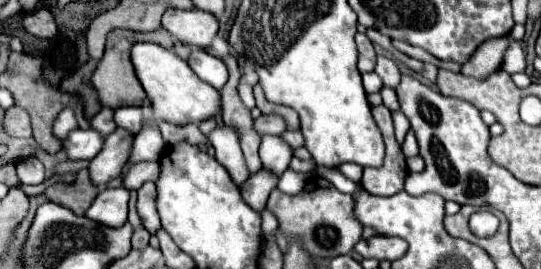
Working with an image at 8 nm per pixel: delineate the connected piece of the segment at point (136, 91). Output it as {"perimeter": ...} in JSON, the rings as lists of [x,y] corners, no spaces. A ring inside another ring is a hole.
{"perimeter":[[[115,29],[115,31],[111,31],[111,35],[107,37],[105,55],[99,61],[99,65],[97,65],[95,73],[93,73],[93,79],[91,79],[93,87],[99,93],[99,101],[101,101],[103,107],[117,109],[117,107],[127,107],[127,105],[141,105],[141,107],[151,105],[147,93],[143,91],[143,87],[141,87],[141,83],[139,83],[139,79],[135,75],[135,67],[131,63],[131,47],[137,41],[155,41],[157,45],[173,49],[173,37],[165,29],[157,29],[153,33],[137,33],[137,31],[127,31],[127,29]]]}

